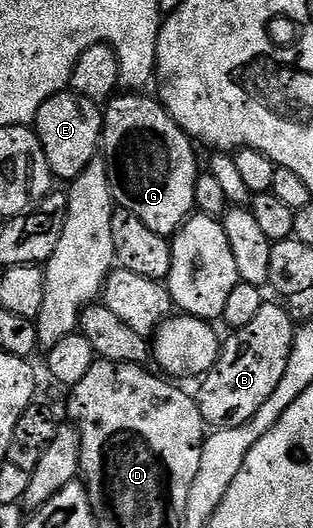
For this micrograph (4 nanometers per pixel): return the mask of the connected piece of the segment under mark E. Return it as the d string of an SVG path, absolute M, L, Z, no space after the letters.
M66 89L55 97L43 101L35 120L35 130L37 139L45 150L49 172L53 174L54 180L61 181L61 179L65 179L64 181L72 181L75 177L79 177L79 173L83 173L83 169L87 169L87 165L93 159L98 158L101 132L103 130L103 111L98 104L93 103L87 97L78 95L72 89Z

